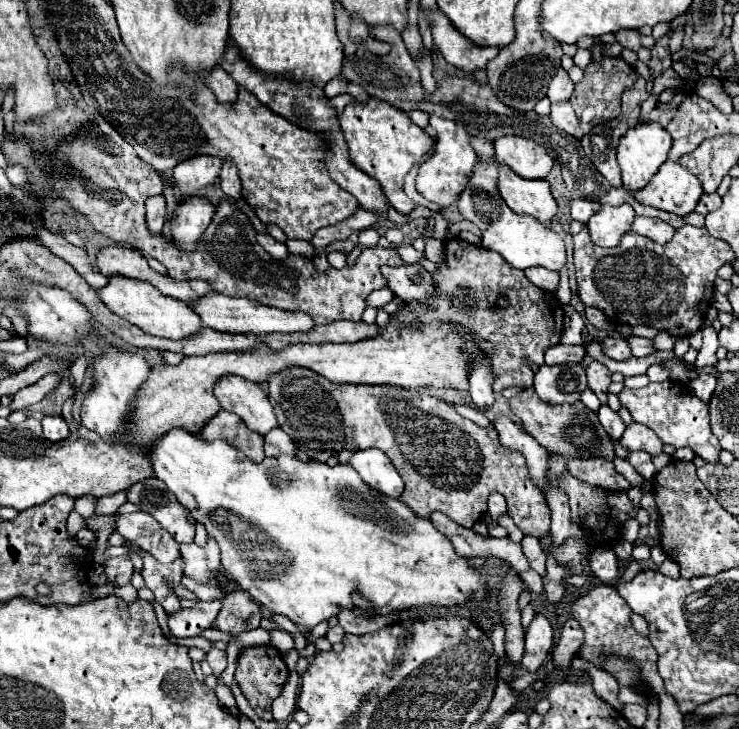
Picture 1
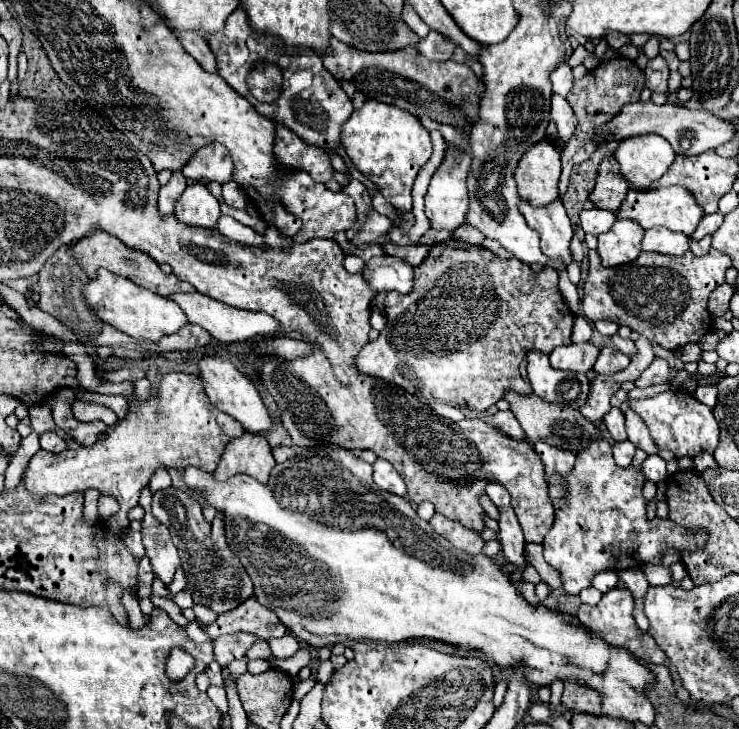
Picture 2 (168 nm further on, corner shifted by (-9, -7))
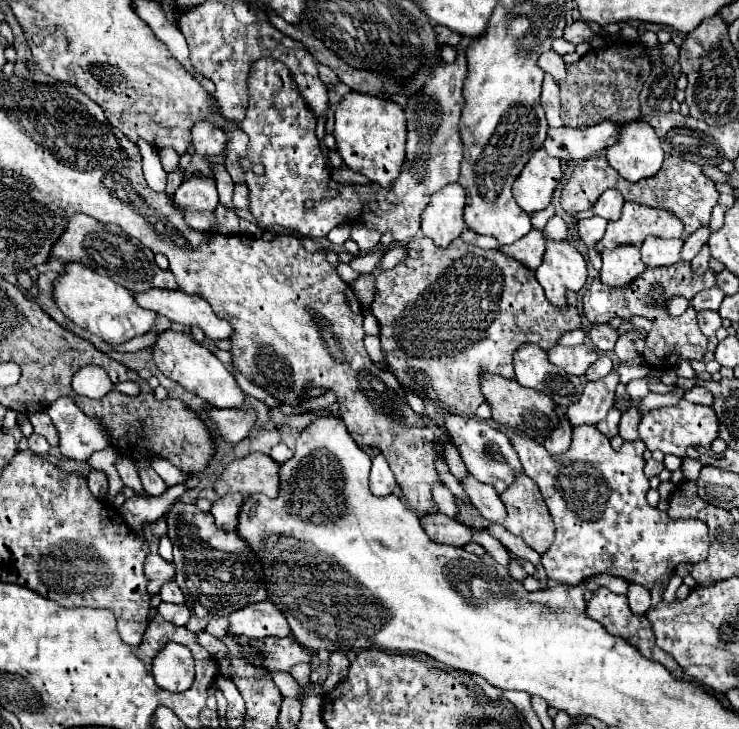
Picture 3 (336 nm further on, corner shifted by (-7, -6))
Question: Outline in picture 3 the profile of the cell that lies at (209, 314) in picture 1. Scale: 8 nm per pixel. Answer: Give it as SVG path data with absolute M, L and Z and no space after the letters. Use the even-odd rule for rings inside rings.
M152 288L144 294L136 294L136 302L142 308L166 316L172 322L202 328L204 334L212 340L226 340L232 336L232 324L224 318L218 318L210 304L196 294Z

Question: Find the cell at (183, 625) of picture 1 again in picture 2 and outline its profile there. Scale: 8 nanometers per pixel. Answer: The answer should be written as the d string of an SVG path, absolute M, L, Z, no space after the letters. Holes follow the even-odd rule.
M250 597L246 603L236 607L234 611L228 611L226 615L220 615L212 625L208 625L206 635L212 639L226 635L226 633L252 633L260 639L272 639L272 637L282 637L288 633L284 623L270 611L268 607L260 605L256 597Z

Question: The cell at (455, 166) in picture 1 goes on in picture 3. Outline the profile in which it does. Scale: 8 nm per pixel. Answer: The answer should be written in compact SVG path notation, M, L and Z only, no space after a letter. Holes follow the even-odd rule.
M458 182L444 186L432 194L430 204L422 212L422 232L432 238L438 246L448 246L454 238L466 230L466 222L462 218L466 192Z

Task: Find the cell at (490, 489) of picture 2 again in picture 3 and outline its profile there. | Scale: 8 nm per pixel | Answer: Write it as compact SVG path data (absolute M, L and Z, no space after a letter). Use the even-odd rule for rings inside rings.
M448 414L448 418L444 420L444 428L448 430L454 446L458 448L468 472L476 480L494 486L494 490L498 494L502 494L512 484L514 474L518 470L522 470L518 454L514 452L508 436L502 434L500 430L488 426L486 422L478 422L474 418L464 418L464 416L458 416L458 414Z

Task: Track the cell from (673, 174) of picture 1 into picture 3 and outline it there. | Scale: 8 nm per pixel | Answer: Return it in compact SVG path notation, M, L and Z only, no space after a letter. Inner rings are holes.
M626 202L622 216L614 222L608 222L606 234L596 244L596 250L602 252L620 244L640 246L650 234L660 238L680 238L682 230L684 226L676 214L668 210L656 210L652 206L640 206L636 202Z

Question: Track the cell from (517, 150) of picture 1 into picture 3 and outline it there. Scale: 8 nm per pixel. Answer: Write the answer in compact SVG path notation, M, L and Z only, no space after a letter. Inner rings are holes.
M544 148L536 150L520 176L514 182L514 198L522 206L524 212L536 212L544 210L554 194L554 188L558 186L562 178L560 160L548 156Z

